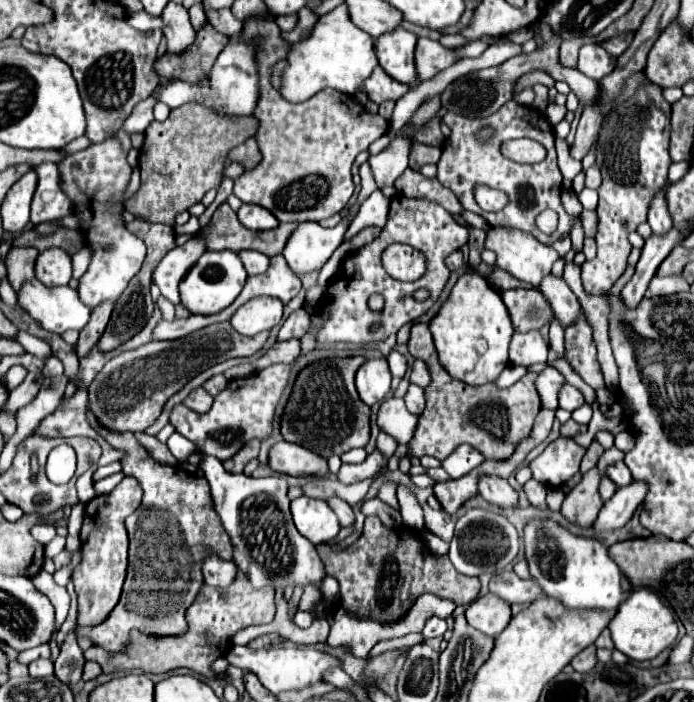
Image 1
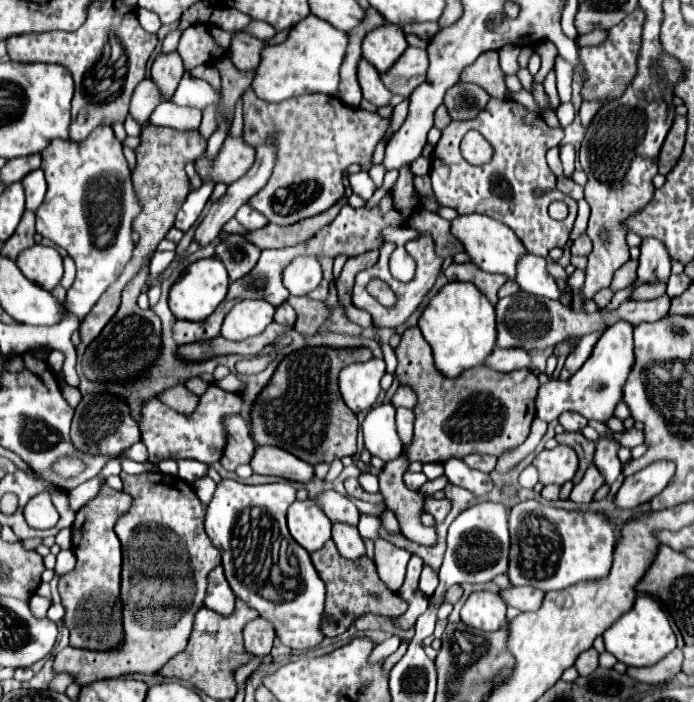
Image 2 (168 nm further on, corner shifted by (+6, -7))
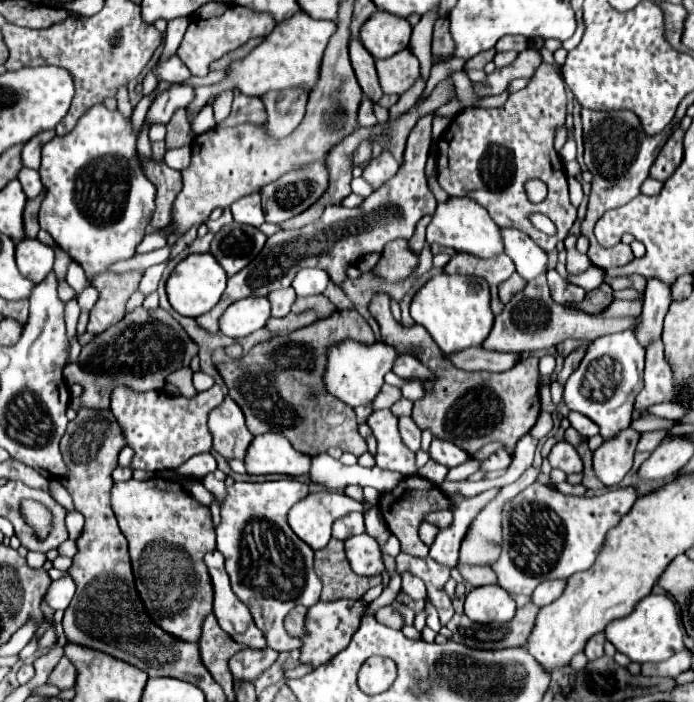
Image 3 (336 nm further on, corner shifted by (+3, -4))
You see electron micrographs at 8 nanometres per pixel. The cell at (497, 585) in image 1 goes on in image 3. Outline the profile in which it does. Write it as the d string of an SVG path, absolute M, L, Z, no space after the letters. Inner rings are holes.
M547 580L547 582L543 582L543 584L537 586L537 590L533 592L531 600L537 606L547 606L547 604L551 604L553 600L557 600L563 594L565 586L567 586L565 580Z

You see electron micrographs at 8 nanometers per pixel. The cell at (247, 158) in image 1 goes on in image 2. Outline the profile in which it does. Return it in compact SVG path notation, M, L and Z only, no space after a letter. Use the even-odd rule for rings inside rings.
M228 137L218 153L218 157L210 163L208 159L204 159L206 155L202 155L196 161L196 171L200 173L202 179L212 179L214 183L232 183L236 179L240 179L254 163L256 159L256 149L246 145L242 141L242 137Z

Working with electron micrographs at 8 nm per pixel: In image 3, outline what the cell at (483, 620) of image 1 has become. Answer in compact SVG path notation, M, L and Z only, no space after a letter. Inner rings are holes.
M499 584L473 588L465 598L465 616L473 622L507 622L515 616L515 600Z

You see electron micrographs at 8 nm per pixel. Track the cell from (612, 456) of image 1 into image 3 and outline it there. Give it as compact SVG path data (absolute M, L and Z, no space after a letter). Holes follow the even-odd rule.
M655 430L655 432L643 432L641 434L641 440L637 444L637 450L639 452L653 452L661 440L667 436L667 430Z

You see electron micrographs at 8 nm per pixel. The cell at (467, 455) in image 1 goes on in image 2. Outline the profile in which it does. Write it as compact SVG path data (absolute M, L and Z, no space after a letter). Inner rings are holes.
M466 455L464 463L468 463L468 467L490 473L496 465L496 457L488 457L488 455Z

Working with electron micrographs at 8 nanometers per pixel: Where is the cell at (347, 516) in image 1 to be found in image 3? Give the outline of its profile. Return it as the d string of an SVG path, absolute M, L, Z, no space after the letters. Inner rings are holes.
M369 534L353 536L345 542L345 552L349 558L349 564L355 574L359 576L377 576L385 572L383 556L379 550L379 544Z

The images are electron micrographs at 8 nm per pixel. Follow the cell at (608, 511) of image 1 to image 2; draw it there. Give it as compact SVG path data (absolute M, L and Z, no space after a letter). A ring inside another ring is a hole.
M656 461L632 477L626 477L620 491L614 497L618 509L634 509L652 497L656 497L672 479L674 465L670 461Z

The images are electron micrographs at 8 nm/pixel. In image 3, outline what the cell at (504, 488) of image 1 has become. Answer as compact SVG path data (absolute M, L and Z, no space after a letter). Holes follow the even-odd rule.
M433 438L431 446L429 446L429 454L435 462L447 466L447 468L455 468L459 464L463 464L469 456L467 452L463 452L461 448L457 448L455 444L447 442L447 440L439 440L439 438Z

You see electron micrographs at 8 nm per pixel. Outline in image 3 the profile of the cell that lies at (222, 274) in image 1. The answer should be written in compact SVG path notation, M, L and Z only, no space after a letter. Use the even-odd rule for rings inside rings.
M205 252L205 254L189 254L187 258L183 258L175 266L175 270L171 272L171 276L167 278L165 290L167 290L169 304L181 316L197 318L197 316L209 312L221 300L221 294L225 290L225 282L227 282L227 274L221 268L221 264L215 260L213 254L209 254L209 252Z

